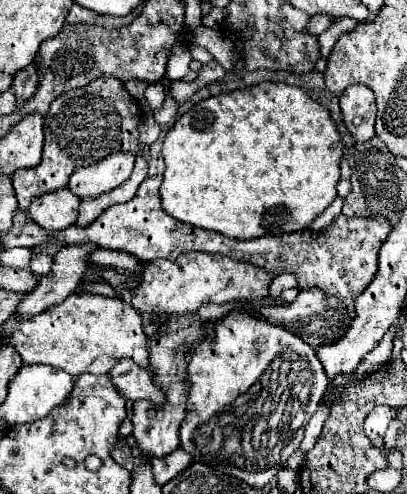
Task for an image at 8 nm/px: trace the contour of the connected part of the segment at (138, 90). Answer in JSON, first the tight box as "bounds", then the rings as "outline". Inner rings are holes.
{"bounds":[124,79,148,99],"outline":[[[132,79],[132,81],[124,83],[124,85],[126,85],[126,91],[128,91],[134,99],[142,99],[142,97],[144,97],[144,89],[148,87],[148,83],[142,83],[142,81],[138,81],[138,79]]]}

